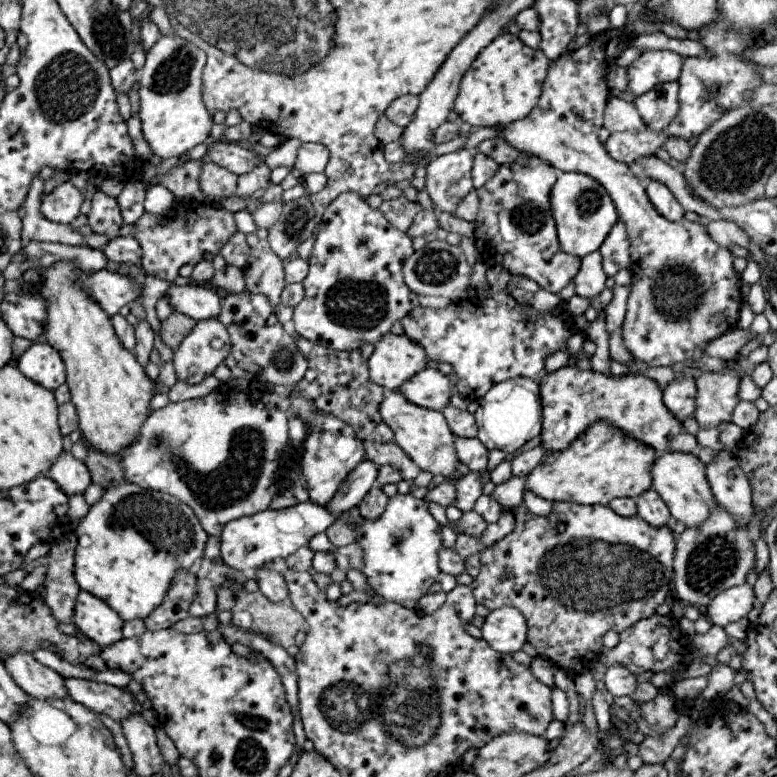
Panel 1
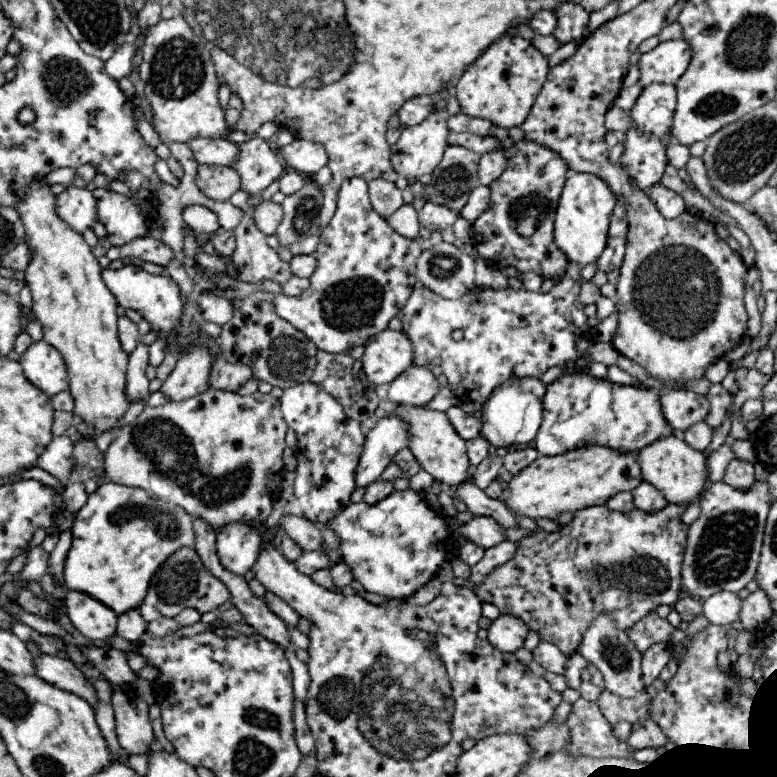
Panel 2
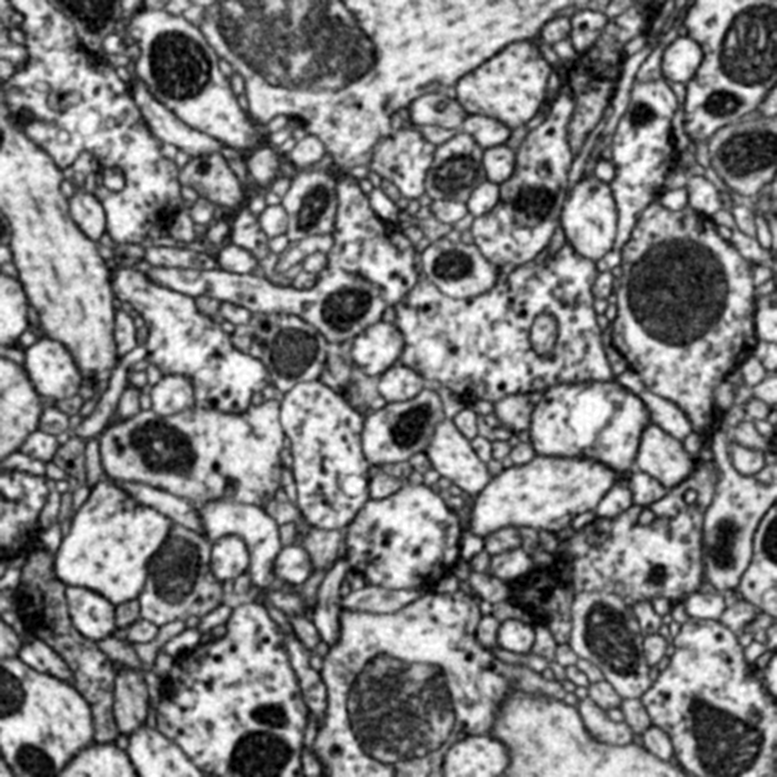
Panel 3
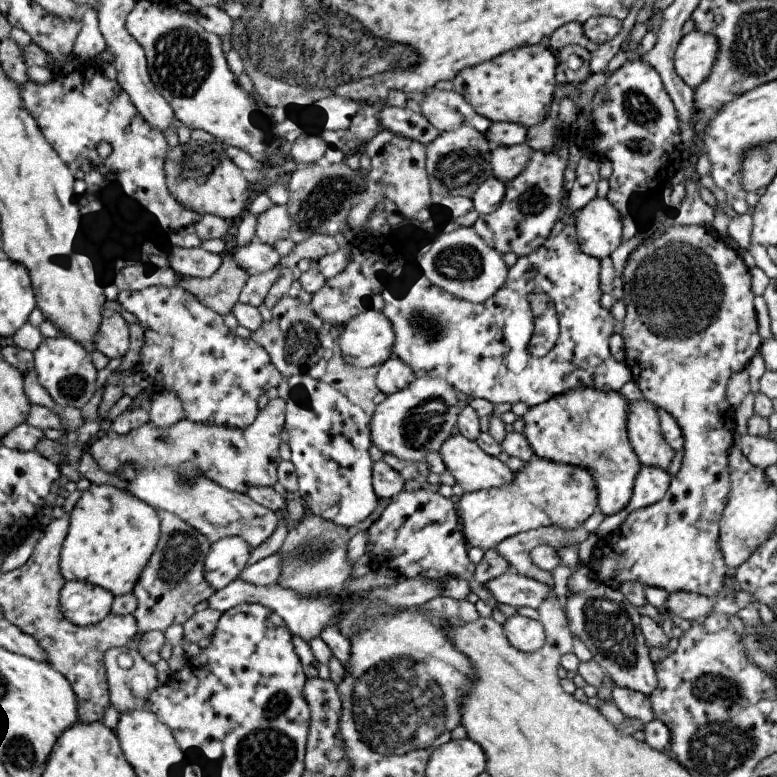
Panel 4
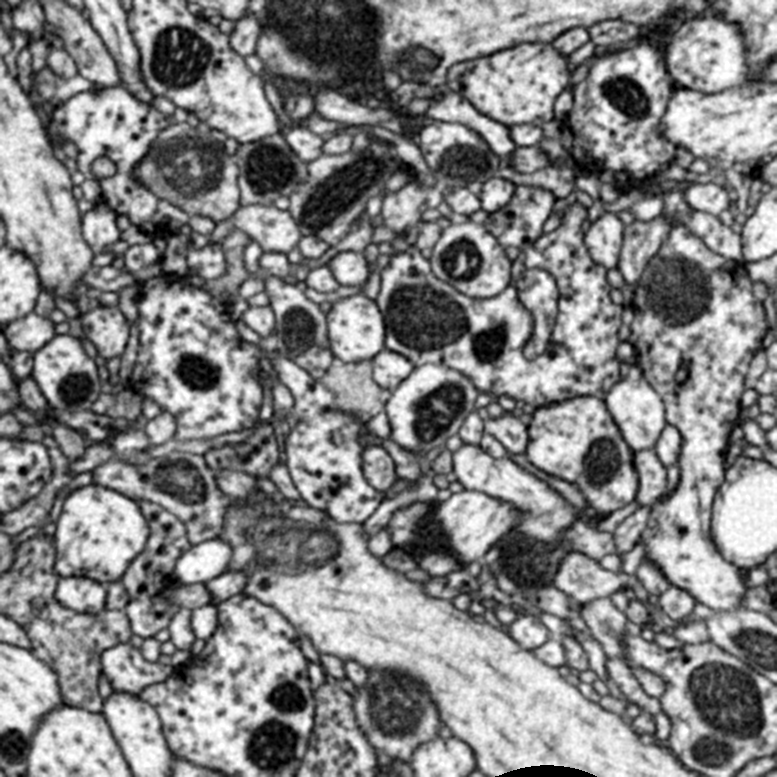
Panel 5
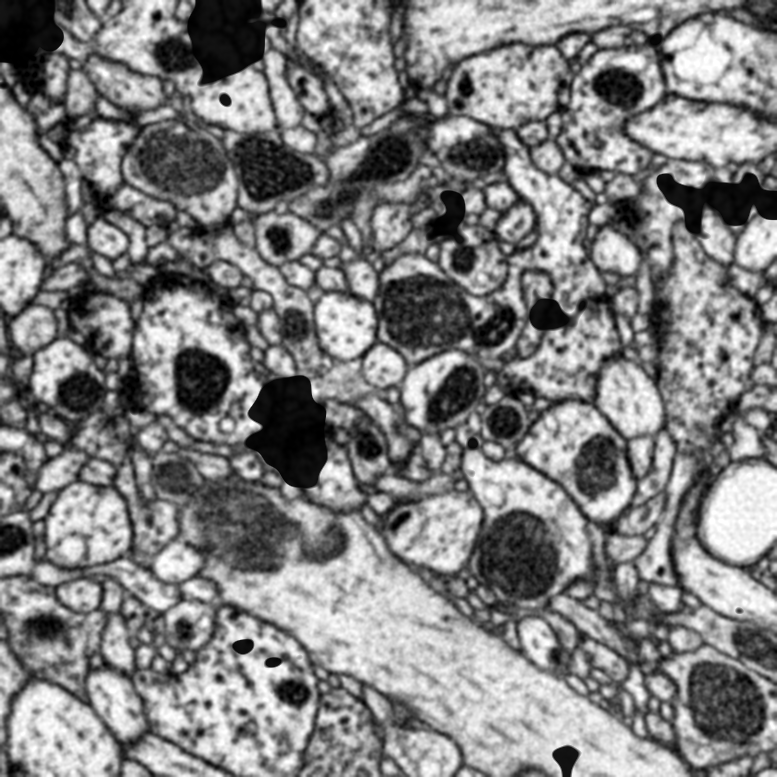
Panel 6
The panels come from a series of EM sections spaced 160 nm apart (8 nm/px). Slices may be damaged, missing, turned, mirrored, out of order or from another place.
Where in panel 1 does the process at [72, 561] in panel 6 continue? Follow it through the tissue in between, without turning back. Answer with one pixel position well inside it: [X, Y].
[128, 547]

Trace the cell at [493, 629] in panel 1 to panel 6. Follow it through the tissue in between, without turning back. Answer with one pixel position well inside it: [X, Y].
[536, 640]

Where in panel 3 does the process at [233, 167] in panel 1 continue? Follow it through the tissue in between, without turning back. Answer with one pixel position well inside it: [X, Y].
[162, 123]

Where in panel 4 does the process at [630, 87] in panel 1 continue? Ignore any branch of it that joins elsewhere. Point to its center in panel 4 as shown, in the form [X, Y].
[694, 56]

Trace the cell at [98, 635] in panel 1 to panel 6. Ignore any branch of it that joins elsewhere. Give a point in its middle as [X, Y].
[82, 596]

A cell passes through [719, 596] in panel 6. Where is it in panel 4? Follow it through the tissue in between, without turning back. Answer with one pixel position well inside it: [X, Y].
[689, 323]

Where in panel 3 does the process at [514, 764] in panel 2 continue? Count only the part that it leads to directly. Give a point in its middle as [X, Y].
[475, 760]

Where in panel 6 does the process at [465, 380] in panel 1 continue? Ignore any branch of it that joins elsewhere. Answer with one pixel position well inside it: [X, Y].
[420, 313]

